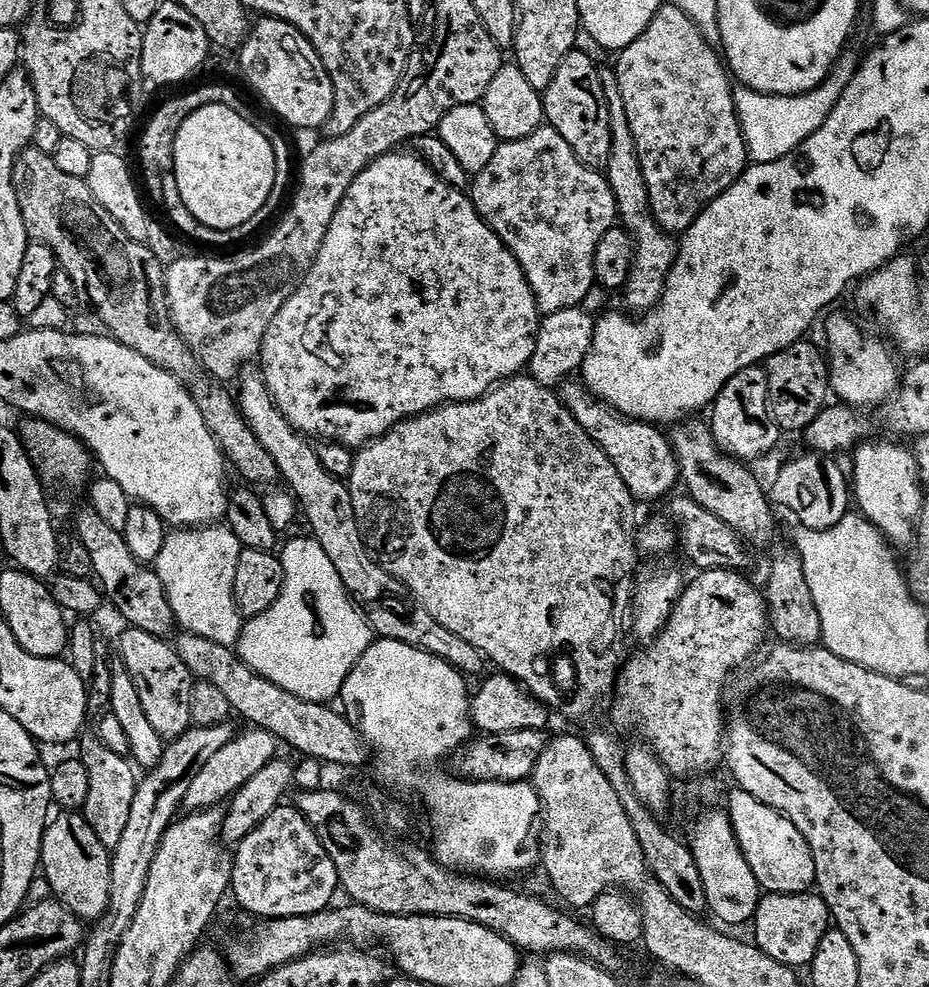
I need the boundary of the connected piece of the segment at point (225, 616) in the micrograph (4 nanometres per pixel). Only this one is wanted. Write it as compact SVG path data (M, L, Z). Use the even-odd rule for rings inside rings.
M227 526L172 530L154 563L177 625L185 632L210 638L210 642L231 649L235 649L245 626L235 600L235 574L241 549L238 538Z

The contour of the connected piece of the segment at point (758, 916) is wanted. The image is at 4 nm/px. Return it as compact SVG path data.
M811 891L781 894L774 892L761 895L760 905L754 917L756 937L754 943L774 962L782 962L788 968L797 970L811 965L814 954L818 954L818 946L822 938L830 930L830 913L826 902Z

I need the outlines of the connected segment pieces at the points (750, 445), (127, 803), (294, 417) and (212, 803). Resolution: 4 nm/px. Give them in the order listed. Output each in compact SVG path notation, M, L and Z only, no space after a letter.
M763 367L747 368L734 374L718 394L716 403L711 405L711 412L710 427L717 444L741 461L753 462L766 455L780 440L781 425L770 403L770 376Z
M95 735L87 736L79 741L81 744L78 752L78 759L85 764L90 780L89 797L86 798L82 815L90 830L98 834L98 842L102 842L102 846L106 846L109 850L115 850L126 830L130 806L134 806L134 794L138 783L137 769L129 757L114 754L114 751L108 749Z
M408 150L387 152L352 180L346 198L330 222L330 230L322 242L322 250L314 266L300 284L300 289L288 299L282 310L278 310L274 322L270 322L258 357L261 369L284 368L288 375L289 408L286 408L286 412L293 428L309 437L320 435L328 440L337 440L340 444L349 444L352 450L379 440L396 424L402 424L422 412L430 412L453 402L478 400L488 395L501 382L523 373L531 365L536 336L540 333L542 313L536 305L536 295L528 285L526 274L516 261L516 255L480 217L465 193L463 196L458 189L451 188L422 157L404 151Z
M249 727L247 731L241 736L240 733L233 735L232 740L226 742L226 746L218 750L218 754L211 756L210 762L206 762L206 766L202 766L201 772L192 779L183 803L188 812L203 812L206 808L214 808L231 801L236 791L246 786L246 782L250 782L250 778L254 778L254 774L258 774L262 766L277 759L278 741L274 733L268 732L265 728L254 727Z

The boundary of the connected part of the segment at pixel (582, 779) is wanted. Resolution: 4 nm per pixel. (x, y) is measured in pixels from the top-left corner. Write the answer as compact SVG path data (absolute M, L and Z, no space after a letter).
M576 736L549 739L530 781L542 809L542 831L538 836L542 871L566 903L591 909L602 893L617 887L619 872L631 870L632 860L624 856L624 848L631 849L638 842L634 826L630 826L618 794L614 794L583 739L580 741Z

